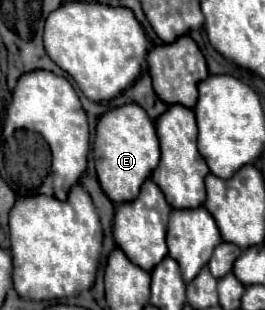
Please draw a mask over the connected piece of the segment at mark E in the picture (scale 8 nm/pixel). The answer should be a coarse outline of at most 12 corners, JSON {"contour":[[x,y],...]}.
{"contour":[[129,103],[99,119],[93,159],[113,203],[159,165],[155,123]]}

